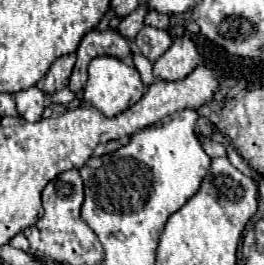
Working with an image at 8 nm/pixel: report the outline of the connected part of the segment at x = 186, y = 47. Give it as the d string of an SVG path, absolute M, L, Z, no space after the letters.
M178 37L170 49L154 63L154 77L164 81L176 81L190 75L200 63L198 49L192 39Z

